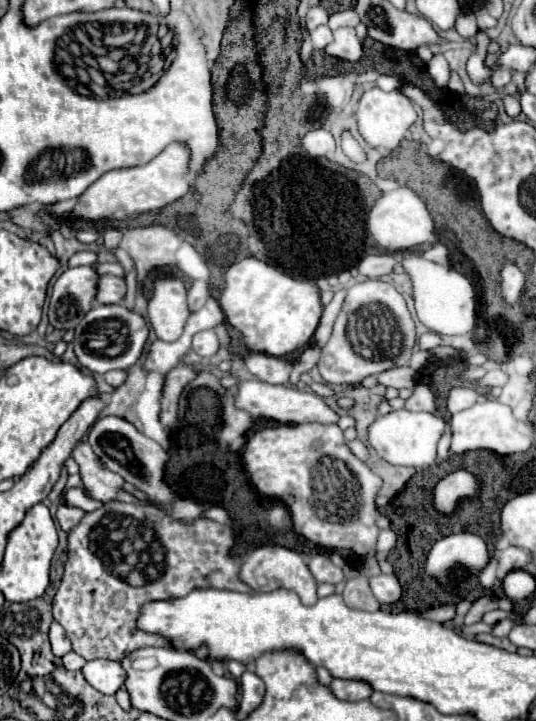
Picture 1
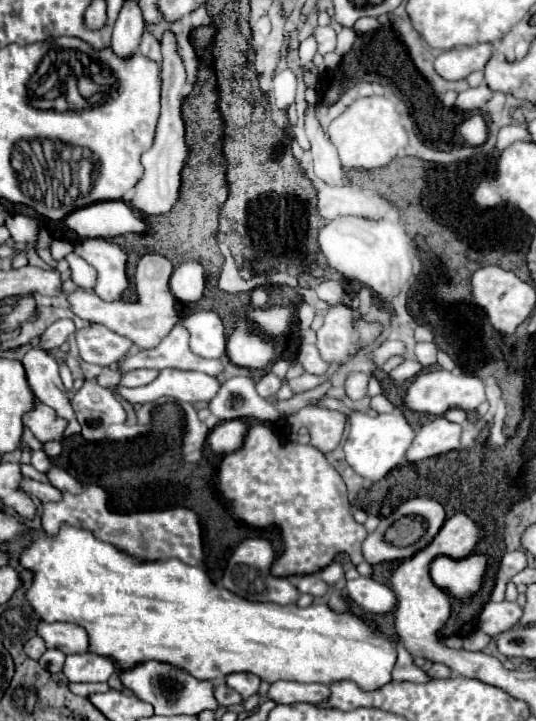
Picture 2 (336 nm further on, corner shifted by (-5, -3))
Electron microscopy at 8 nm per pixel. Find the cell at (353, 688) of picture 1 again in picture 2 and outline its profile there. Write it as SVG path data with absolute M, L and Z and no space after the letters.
M275 681L267 691L267 699L283 705L293 703L319 703L329 697L329 687L323 683L297 683L297 681Z

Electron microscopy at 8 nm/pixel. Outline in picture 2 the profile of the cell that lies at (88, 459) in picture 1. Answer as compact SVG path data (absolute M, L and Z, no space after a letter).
M35 397L35 407L31 411L27 411L27 415L23 415L23 423L25 427L29 427L33 431L33 435L45 443L45 441L61 441L63 439L63 429L67 425L67 421L59 419L55 415L55 411L51 407L47 407L45 403L41 403Z

